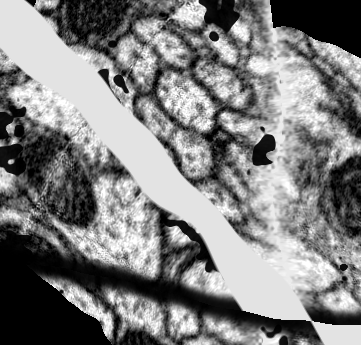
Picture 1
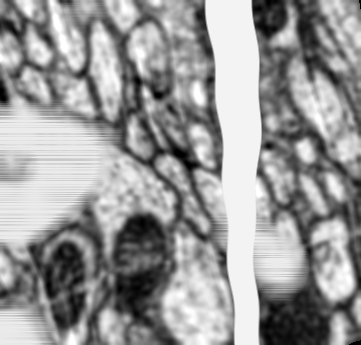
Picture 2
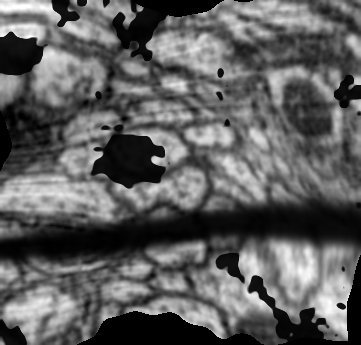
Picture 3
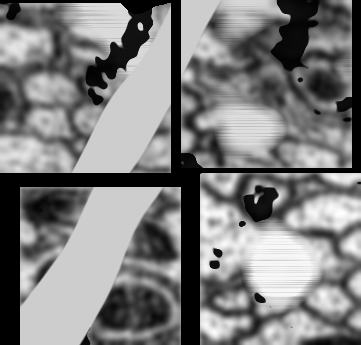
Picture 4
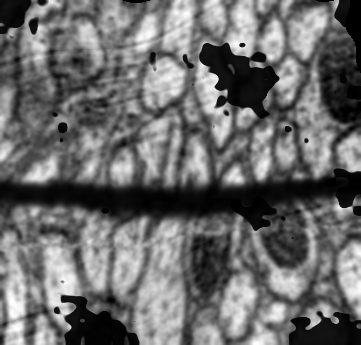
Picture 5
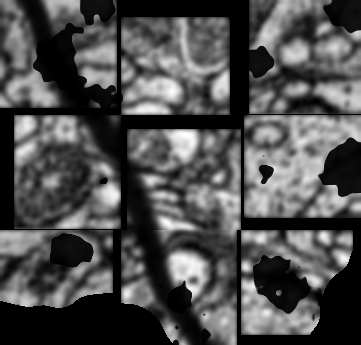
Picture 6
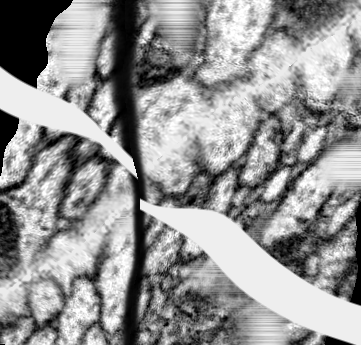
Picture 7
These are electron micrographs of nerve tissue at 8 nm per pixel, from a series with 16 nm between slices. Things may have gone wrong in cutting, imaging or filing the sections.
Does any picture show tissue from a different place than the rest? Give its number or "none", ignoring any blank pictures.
6

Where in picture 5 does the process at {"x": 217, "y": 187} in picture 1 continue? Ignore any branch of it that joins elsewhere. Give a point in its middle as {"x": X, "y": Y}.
{"x": 196, "y": 180}

